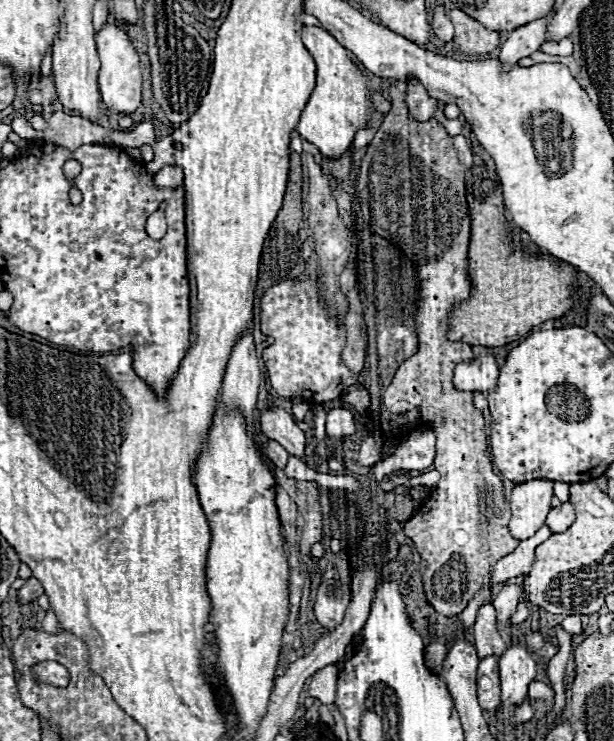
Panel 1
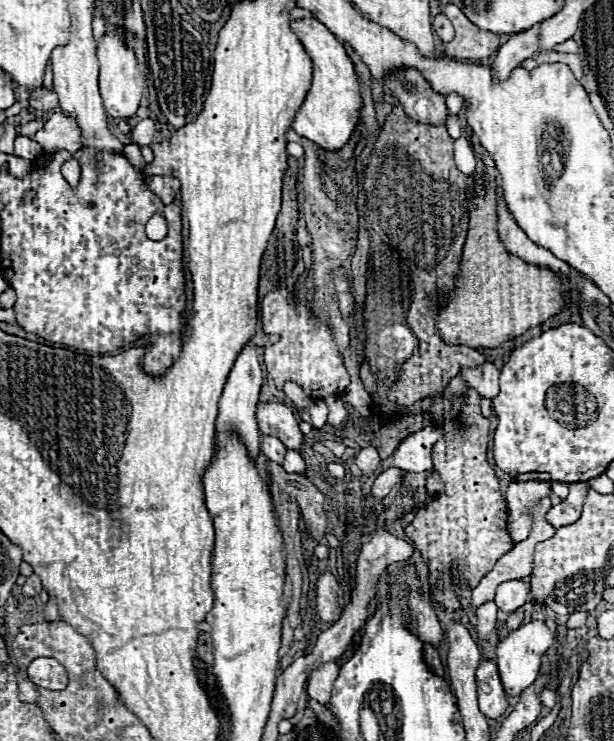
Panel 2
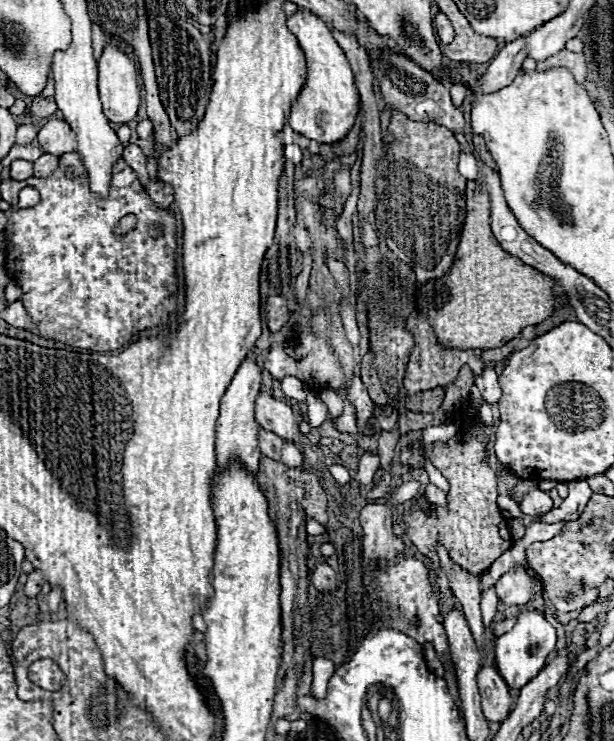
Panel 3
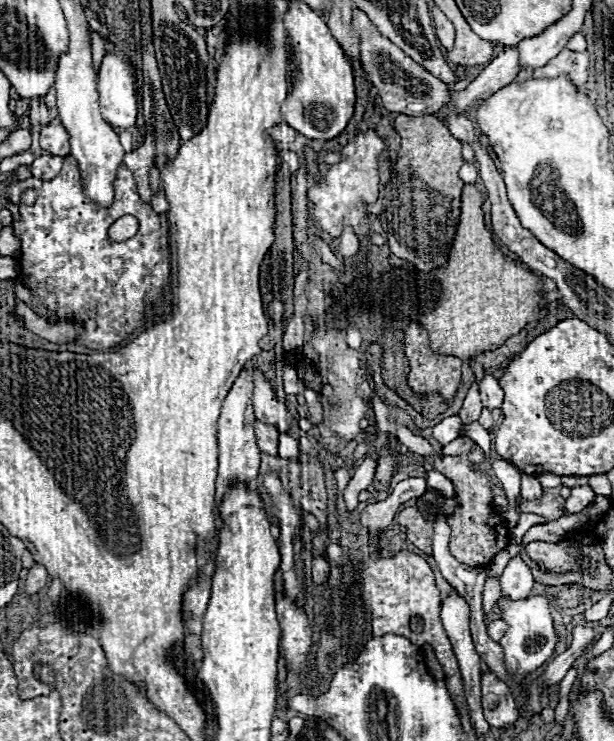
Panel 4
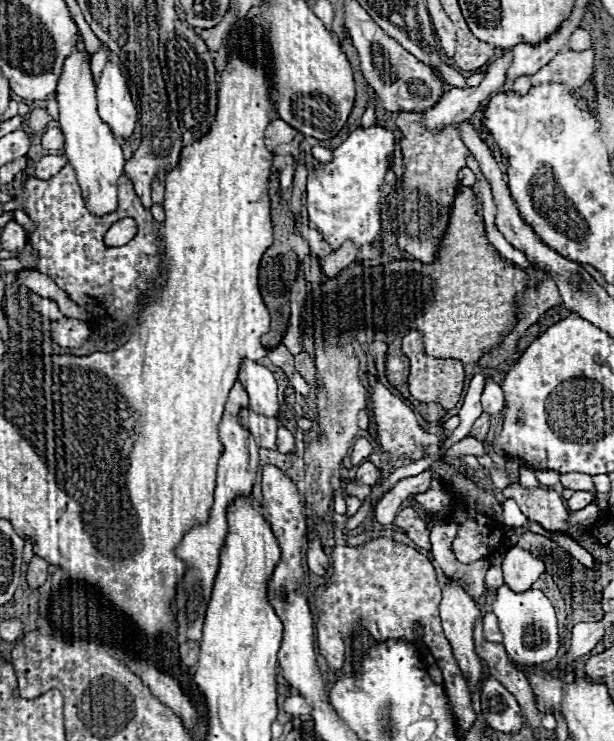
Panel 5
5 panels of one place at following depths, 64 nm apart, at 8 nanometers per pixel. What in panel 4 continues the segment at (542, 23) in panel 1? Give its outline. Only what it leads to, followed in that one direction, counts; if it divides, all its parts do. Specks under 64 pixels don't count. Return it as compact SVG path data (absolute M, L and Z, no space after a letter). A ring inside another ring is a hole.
M518 46L504 48L482 72L480 76L468 84L464 92L452 92L452 108L456 112L466 112L476 106L486 96L492 96L506 84L512 84L520 72L520 54Z

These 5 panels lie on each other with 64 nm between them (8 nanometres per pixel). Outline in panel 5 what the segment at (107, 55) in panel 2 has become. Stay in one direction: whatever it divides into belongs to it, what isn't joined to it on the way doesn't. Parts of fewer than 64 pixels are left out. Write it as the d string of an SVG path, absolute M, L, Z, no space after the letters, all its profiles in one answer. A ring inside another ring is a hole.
M108 60L96 86L98 114L120 140L134 132L138 110L128 88L128 74L116 62Z

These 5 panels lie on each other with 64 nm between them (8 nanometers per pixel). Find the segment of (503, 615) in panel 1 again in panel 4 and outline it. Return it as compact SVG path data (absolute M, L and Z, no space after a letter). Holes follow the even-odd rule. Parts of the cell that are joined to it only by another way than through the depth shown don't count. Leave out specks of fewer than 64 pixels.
M512 558L510 564L504 568L504 574L500 576L500 588L502 594L512 600L524 600L530 596L534 586L532 568L520 558Z

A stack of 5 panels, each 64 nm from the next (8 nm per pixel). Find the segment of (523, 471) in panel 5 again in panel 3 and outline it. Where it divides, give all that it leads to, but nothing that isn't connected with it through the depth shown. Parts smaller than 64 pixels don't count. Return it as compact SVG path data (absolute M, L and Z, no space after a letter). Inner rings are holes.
M524 480L523 482L529 486L528 493L520 503L523 513L538 518L553 508L552 499L537 487L538 484L535 480Z

